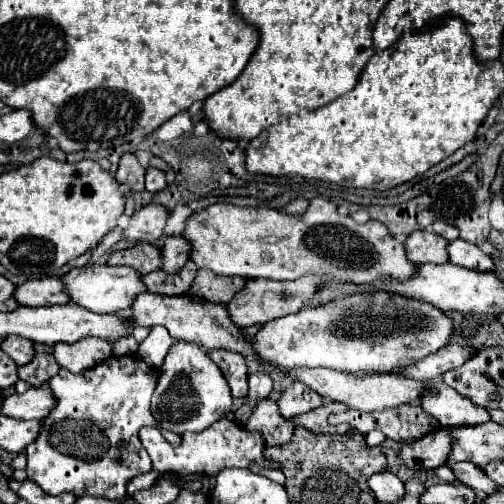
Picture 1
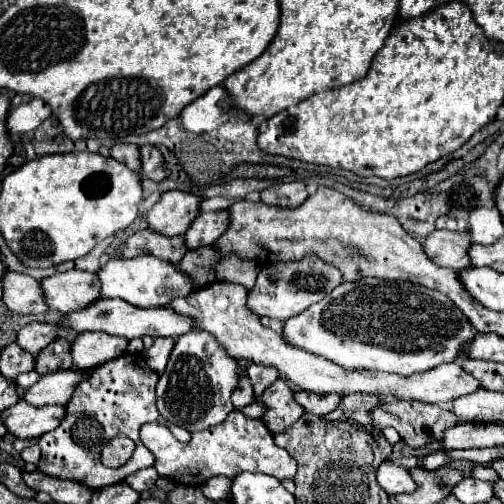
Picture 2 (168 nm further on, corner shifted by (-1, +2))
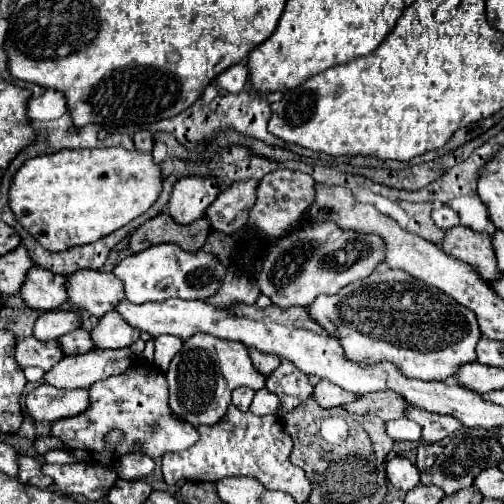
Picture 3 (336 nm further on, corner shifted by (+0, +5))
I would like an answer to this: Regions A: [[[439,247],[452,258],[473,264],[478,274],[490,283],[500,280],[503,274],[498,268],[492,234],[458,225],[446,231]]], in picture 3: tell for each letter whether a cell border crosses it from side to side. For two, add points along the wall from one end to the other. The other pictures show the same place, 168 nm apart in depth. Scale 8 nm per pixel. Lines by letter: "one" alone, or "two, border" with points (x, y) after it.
A: one

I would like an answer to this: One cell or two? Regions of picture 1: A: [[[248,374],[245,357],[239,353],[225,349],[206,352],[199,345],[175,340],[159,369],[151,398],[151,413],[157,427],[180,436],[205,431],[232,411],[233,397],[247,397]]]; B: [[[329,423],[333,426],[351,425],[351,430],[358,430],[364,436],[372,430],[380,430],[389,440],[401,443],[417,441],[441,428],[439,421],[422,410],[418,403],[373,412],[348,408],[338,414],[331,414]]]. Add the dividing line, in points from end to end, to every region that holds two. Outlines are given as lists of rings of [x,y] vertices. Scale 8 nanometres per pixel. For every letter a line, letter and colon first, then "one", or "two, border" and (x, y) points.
A: two, border (209, 352), (210, 359), (221, 371), (232, 397)
B: one

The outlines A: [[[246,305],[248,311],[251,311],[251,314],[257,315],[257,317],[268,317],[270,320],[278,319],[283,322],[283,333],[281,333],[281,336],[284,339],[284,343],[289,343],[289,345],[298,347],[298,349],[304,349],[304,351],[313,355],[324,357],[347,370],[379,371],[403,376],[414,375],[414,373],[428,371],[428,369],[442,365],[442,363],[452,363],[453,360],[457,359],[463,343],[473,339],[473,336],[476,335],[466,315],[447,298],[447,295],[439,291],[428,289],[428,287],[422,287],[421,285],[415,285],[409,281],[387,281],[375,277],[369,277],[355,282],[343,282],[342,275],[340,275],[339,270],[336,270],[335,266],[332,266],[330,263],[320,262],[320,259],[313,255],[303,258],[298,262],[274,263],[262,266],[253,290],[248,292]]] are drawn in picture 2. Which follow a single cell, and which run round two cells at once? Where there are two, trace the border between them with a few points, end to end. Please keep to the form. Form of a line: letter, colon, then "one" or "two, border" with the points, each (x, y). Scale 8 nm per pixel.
A: two, border (343, 282), (337, 284), (316, 302), (283, 322)

